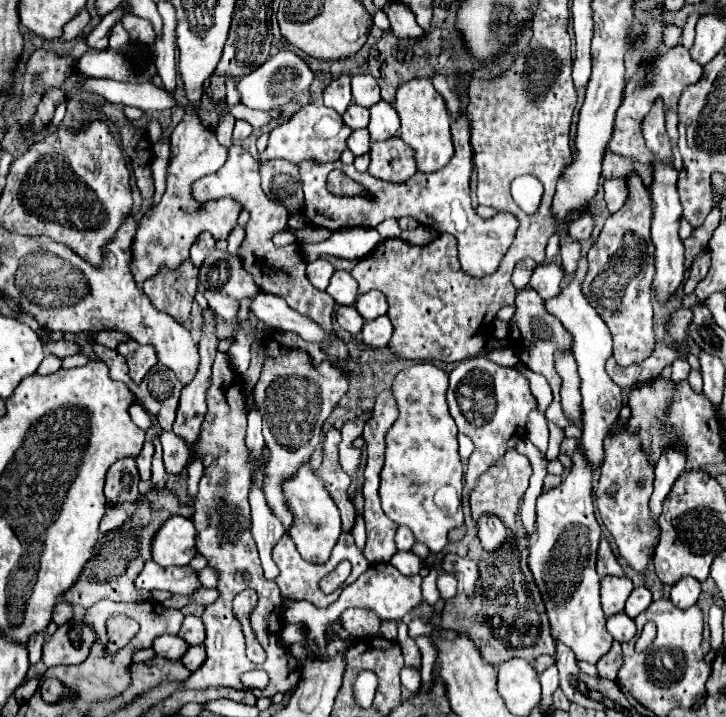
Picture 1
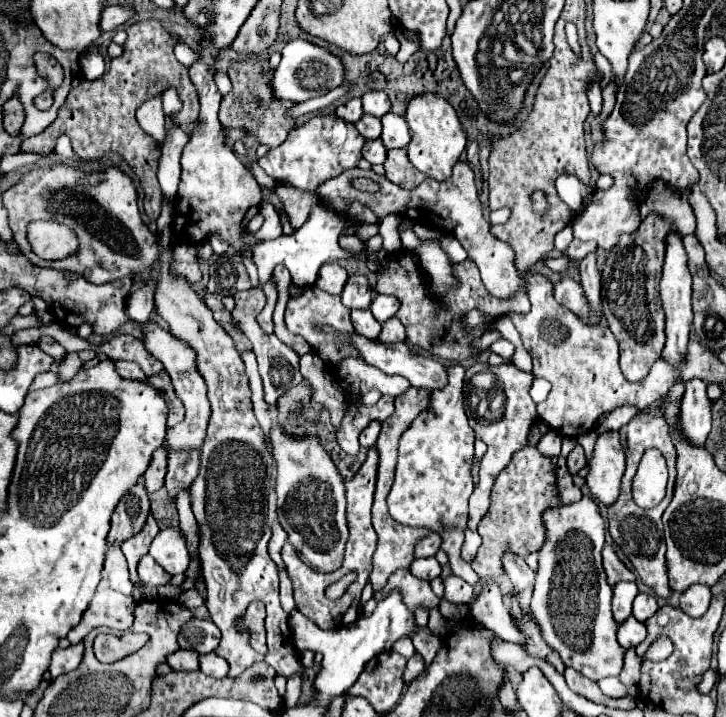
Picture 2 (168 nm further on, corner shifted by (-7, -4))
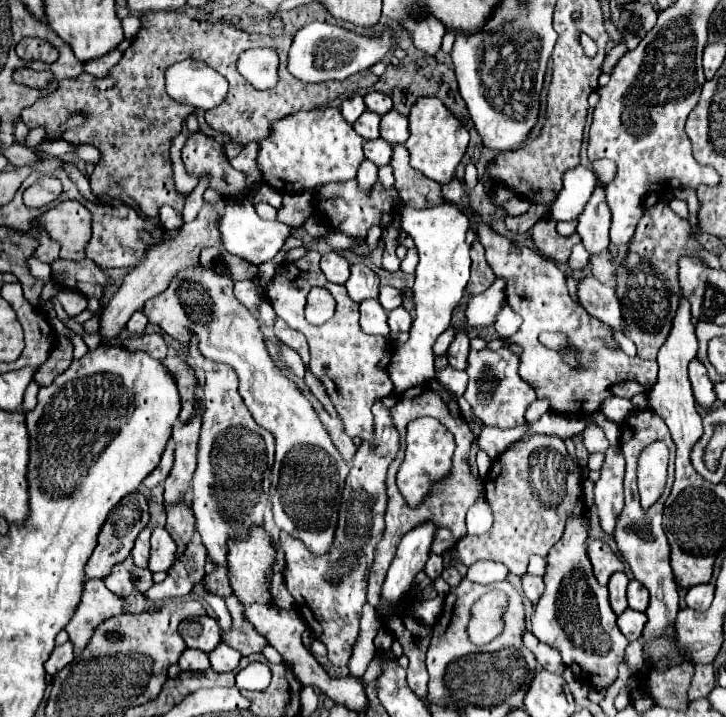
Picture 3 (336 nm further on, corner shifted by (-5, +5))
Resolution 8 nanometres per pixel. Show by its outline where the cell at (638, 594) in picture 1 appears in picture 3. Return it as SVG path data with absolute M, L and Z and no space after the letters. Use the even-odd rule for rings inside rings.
M633 579L633 581L629 581L629 587L627 587L627 601L629 601L631 609L645 611L649 605L649 593L639 581Z

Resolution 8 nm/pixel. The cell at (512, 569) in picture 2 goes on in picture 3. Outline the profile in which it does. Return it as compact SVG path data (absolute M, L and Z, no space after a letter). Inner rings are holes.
M523 575L523 591L525 591L525 597L537 605L537 601L541 599L541 593L545 591L545 583L541 577L531 577L531 575Z

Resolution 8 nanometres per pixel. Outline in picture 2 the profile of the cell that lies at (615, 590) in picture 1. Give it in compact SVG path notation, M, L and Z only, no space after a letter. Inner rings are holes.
M619 582L613 586L613 616L619 624L631 616L631 606L637 592L635 582Z

